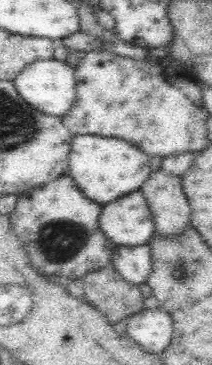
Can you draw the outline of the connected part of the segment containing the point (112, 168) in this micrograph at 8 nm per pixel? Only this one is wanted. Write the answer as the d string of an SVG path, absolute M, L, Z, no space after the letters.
M75 135L69 153L68 175L88 199L106 204L141 189L152 173L149 160L138 146L124 139Z

